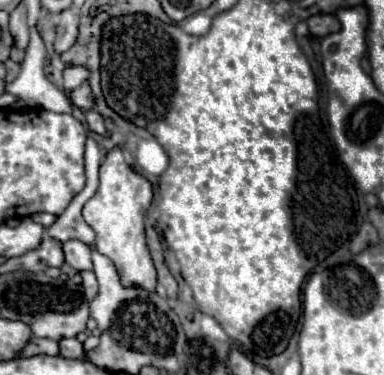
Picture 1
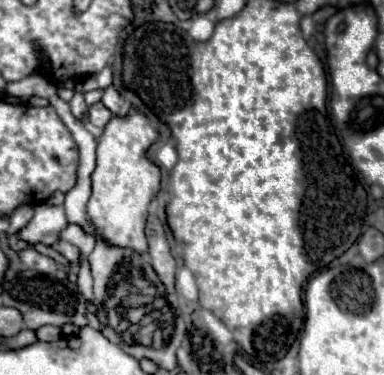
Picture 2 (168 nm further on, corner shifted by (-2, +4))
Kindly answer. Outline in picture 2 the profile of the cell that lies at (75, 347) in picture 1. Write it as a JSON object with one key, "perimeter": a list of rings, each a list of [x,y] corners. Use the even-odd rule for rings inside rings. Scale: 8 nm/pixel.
{"perimeter":[[[40,326],[36,330],[36,338],[38,340],[58,340],[62,336],[62,330],[58,326]]]}

